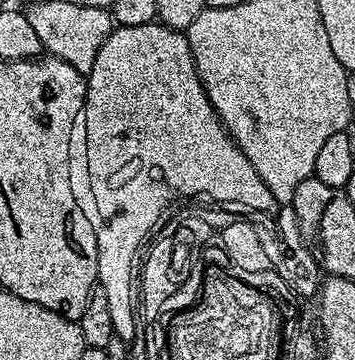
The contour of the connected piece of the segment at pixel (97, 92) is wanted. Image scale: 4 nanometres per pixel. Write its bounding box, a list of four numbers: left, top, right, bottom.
[83,21,275,344]

